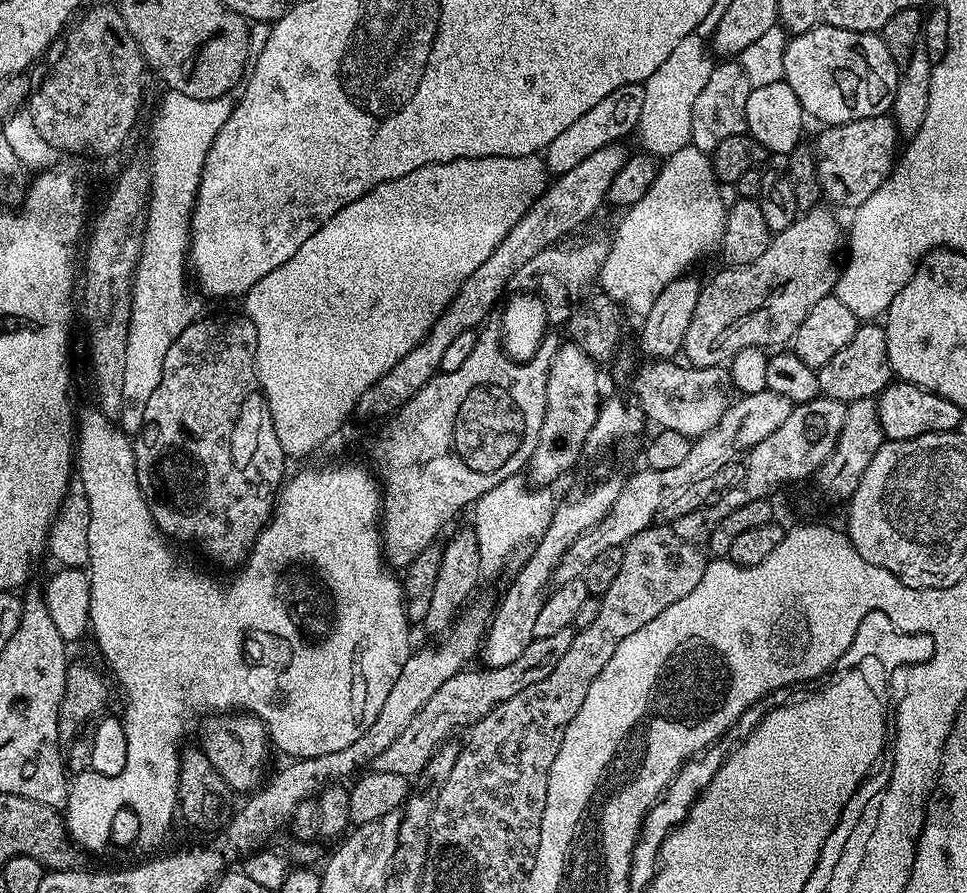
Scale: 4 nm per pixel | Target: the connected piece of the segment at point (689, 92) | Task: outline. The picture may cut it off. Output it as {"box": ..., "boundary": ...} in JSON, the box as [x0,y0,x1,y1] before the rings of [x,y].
{"box":[636,33,714,158],"boundary":[[[696,33],[682,38],[670,58],[658,66],[654,74],[644,81],[642,115],[637,124],[636,136],[649,155],[667,158],[687,148],[692,141],[693,108],[699,91],[714,67],[705,39]]]}

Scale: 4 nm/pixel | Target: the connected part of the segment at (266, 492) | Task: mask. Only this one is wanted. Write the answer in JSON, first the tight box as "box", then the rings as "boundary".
{"box":[134,315,286,570],"boundary":[[[205,315],[203,318],[197,318],[182,330],[181,334],[177,336],[177,340],[166,352],[161,382],[154,390],[154,394],[149,395],[144,425],[134,440],[134,447],[138,453],[138,464],[146,473],[146,484],[150,489],[151,499],[148,501],[148,509],[160,531],[173,541],[175,541],[174,539],[189,540],[190,543],[197,544],[214,563],[221,564],[224,568],[233,568],[233,570],[239,569],[252,555],[252,547],[255,546],[256,539],[272,519],[276,501],[286,480],[286,475],[284,476],[286,457],[278,442],[278,434],[274,430],[274,422],[268,409],[268,400],[264,396],[263,388],[260,387],[260,377],[256,375],[258,330],[254,330],[254,322],[250,322],[247,315],[239,315],[208,317]]]}

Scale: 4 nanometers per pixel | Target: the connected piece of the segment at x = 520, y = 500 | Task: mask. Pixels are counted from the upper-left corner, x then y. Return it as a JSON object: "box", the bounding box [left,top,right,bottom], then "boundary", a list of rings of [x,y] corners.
{"box":[474,475,554,577],"boundary":[[[523,475],[511,476],[494,490],[486,490],[482,498],[478,498],[474,505],[476,511],[476,537],[480,554],[480,570],[485,577],[492,576],[523,544],[531,545],[543,535],[551,524],[554,504],[547,487],[530,486]]]}

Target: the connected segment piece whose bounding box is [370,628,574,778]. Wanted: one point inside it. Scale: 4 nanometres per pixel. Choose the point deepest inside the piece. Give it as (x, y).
(462, 701)

